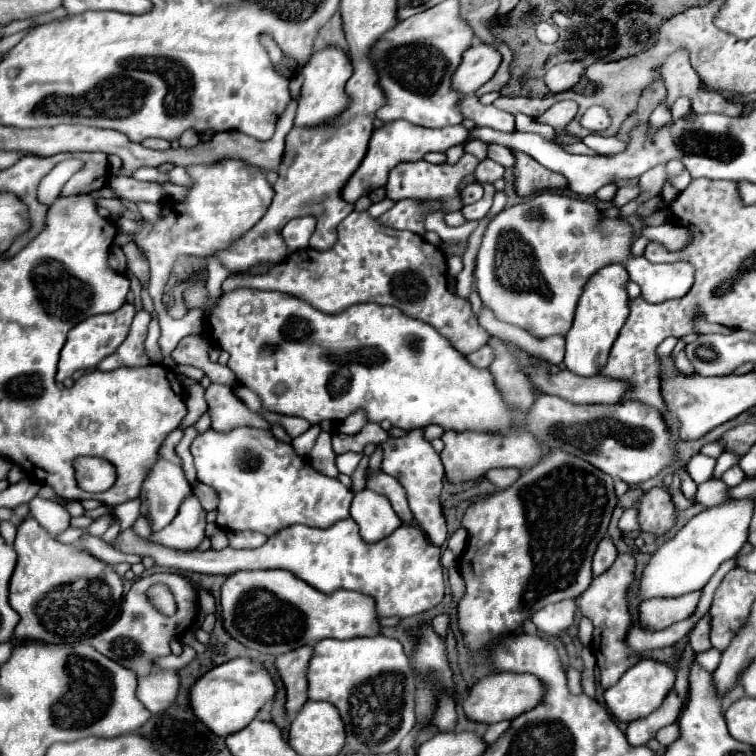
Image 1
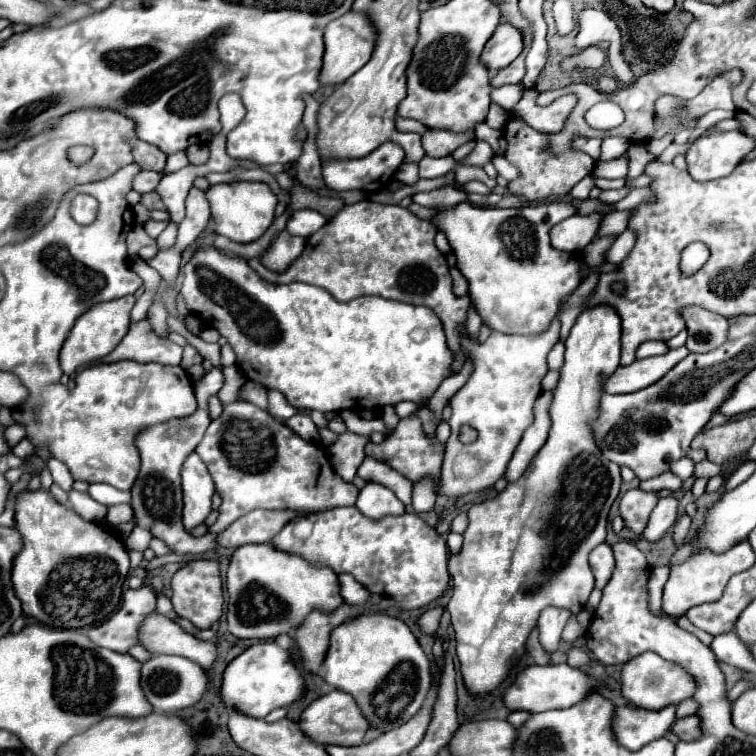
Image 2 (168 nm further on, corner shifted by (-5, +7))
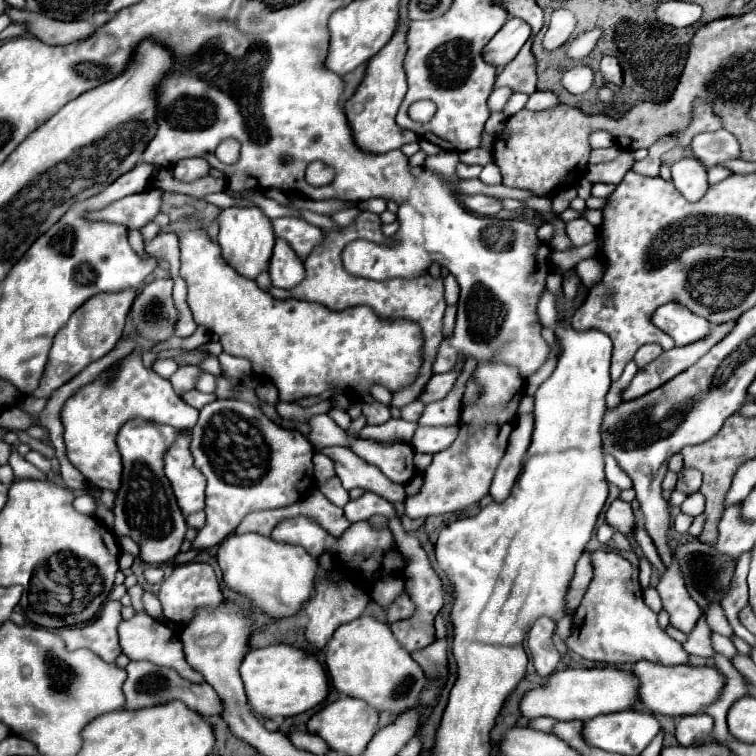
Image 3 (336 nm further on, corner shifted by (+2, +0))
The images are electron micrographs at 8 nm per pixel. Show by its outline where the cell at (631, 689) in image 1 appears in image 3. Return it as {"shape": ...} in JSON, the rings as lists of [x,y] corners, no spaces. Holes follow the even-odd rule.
{"shape":[[[638,661],[632,669],[632,673],[638,679],[636,695],[640,703],[652,713],[668,715],[668,717],[682,717],[682,715],[696,715],[704,707],[716,701],[720,695],[724,677],[712,669],[712,667],[694,667],[694,665],[678,665],[678,667],[666,667],[656,665],[650,661]]]}

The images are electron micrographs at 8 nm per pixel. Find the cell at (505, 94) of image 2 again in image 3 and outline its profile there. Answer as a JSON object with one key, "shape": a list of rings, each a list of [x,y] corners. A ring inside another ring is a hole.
{"shape":[[[512,93],[512,97],[508,99],[508,103],[504,105],[504,113],[506,115],[514,115],[514,113],[518,113],[518,111],[522,111],[522,107],[524,107],[524,103],[528,101],[528,95],[526,93]]]}

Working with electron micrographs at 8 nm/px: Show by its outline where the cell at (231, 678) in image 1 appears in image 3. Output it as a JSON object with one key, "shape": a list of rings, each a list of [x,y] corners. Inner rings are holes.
{"shape":[[[270,645],[250,651],[240,665],[240,677],[246,687],[248,703],[260,719],[300,715],[320,705],[328,695],[324,667],[312,655],[290,645]]]}

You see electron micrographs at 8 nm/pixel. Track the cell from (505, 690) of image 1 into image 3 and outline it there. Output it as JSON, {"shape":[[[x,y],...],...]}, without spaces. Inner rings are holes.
{"shape":[[[566,667],[562,671],[554,671],[548,681],[536,689],[524,693],[520,701],[520,711],[524,717],[554,717],[560,721],[588,721],[596,715],[616,713],[630,709],[636,699],[636,677],[628,671],[620,671],[614,667],[604,669],[572,669]]]}

